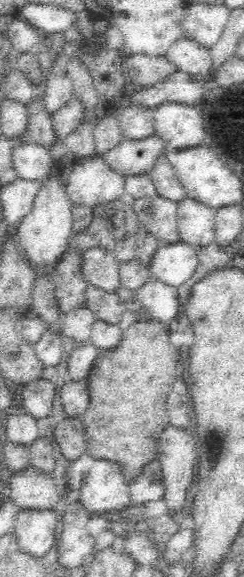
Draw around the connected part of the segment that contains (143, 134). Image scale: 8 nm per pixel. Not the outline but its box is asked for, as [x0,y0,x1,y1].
[113,107,156,140]

